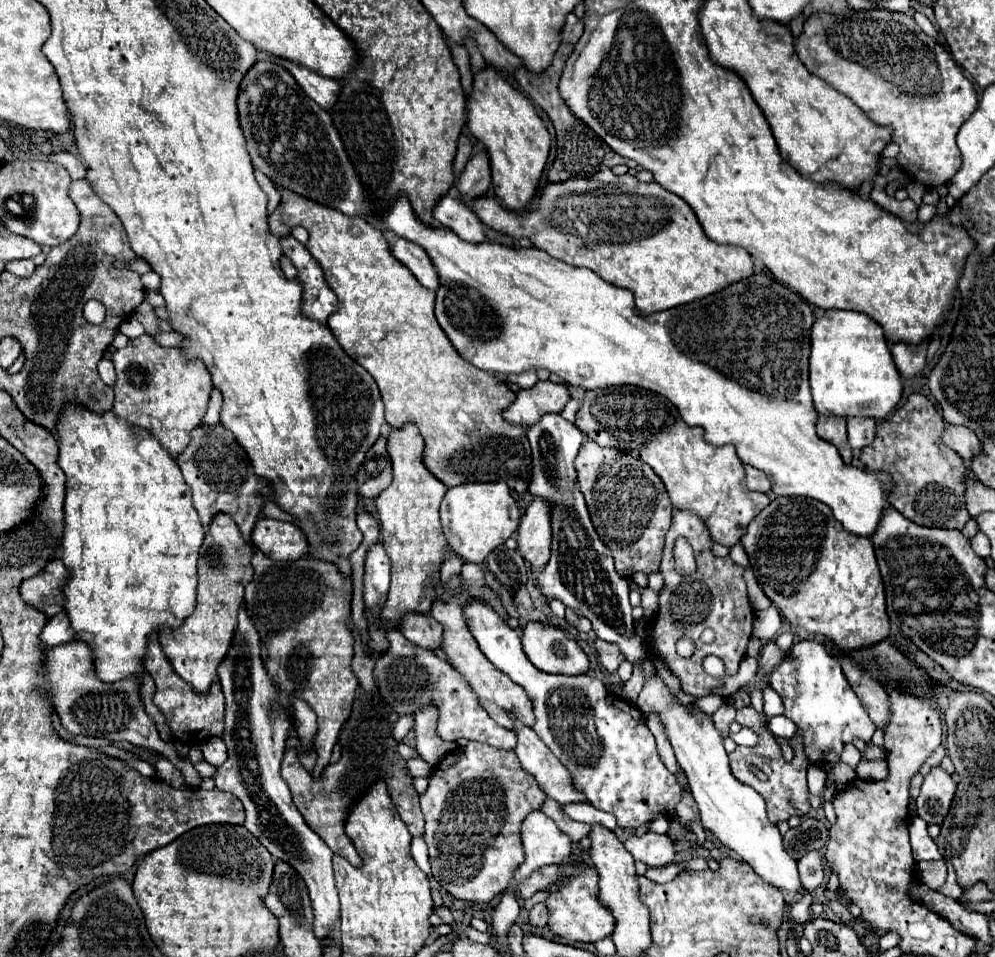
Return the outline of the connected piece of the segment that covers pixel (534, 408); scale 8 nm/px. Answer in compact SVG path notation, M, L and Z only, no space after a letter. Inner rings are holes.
M538 381L534 387L520 389L520 393L516 393L514 403L504 409L504 419L522 427L530 427L546 413L560 413L568 401L570 393L566 385Z

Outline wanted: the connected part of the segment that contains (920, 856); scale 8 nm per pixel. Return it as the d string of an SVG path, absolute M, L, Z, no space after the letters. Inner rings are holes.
M912 817L912 821L910 821L910 841L912 841L912 855L914 855L916 863L924 861L924 857L942 859L936 843L928 835L928 825L924 823L924 819Z

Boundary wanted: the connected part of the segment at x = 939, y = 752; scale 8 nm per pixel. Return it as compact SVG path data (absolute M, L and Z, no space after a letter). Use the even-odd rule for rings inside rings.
M940 745L940 747L938 747L938 749L936 749L936 751L934 751L934 753L932 753L928 759L926 759L926 763L920 767L920 773L922 773L922 775L926 775L926 773L928 773L932 767L940 765L940 761L944 759L944 755L946 755L946 751L944 751L944 747Z

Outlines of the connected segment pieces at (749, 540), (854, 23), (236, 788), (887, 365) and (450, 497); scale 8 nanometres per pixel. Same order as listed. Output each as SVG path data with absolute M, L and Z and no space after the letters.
M776 497L748 525L742 545L762 591L790 625L802 627L810 635L826 635L848 651L888 637L884 585L872 541L844 531L822 501Z
M884 9L872 11L844 11L844 13L814 13L806 19L804 29L796 41L796 53L806 69L824 79L838 93L852 99L874 123L892 125L892 141L900 145L898 163L924 187L938 187L948 183L960 169L962 157L956 145L956 135L962 123L976 111L978 99L974 85L962 75L952 55L928 37L910 13L896 13Z
M240 607L234 641L230 645L228 657L218 667L218 675L222 693L226 697L226 727L222 741L228 747L228 761L216 767L216 773L212 777L214 785L222 791L230 791L244 803L244 827L274 855L274 859L286 861L298 871L308 887L308 895L314 907L314 933L320 941L330 939L334 925L340 919L340 901L332 871L334 853L304 823L300 811L292 801L290 789L280 775L290 721L284 711L280 711L278 707L272 709L278 689L264 669L258 631L254 629L254 623L246 615L244 607Z
M830 309L814 321L812 327L812 353L810 353L810 387L816 411L820 415L840 417L872 417L884 419L902 399L902 377L896 371L888 341L882 327L868 315L856 311Z
M498 481L498 483L462 483L462 485L448 489L448 495L444 497L442 507L440 507L440 521L442 521L442 529L444 529L444 535L450 543L450 547L466 561L482 563L498 545L502 545L506 539L510 539L512 533L518 529L520 505L510 495L508 485L502 481Z

